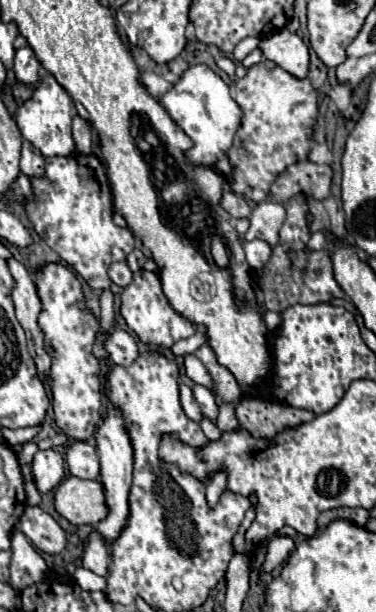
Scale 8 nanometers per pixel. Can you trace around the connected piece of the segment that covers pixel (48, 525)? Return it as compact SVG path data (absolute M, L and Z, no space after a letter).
M27 506L25 508L25 512L19 520L19 528L39 552L59 554L65 548L65 542L67 542L65 532L39 506Z

